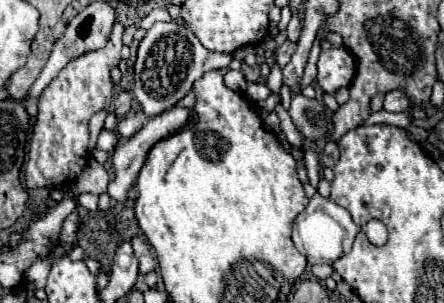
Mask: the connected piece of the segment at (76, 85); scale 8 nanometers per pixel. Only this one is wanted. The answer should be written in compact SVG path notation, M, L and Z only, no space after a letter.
M117 22L105 48L87 52L69 62L59 72L59 76L43 90L39 98L37 124L33 128L33 138L29 144L29 162L25 170L27 188L41 188L41 186L51 188L57 184L71 184L87 166L89 160L87 122L95 112L107 110L115 96L115 86L109 76L109 70L119 64L123 34L125 28L123 24Z

